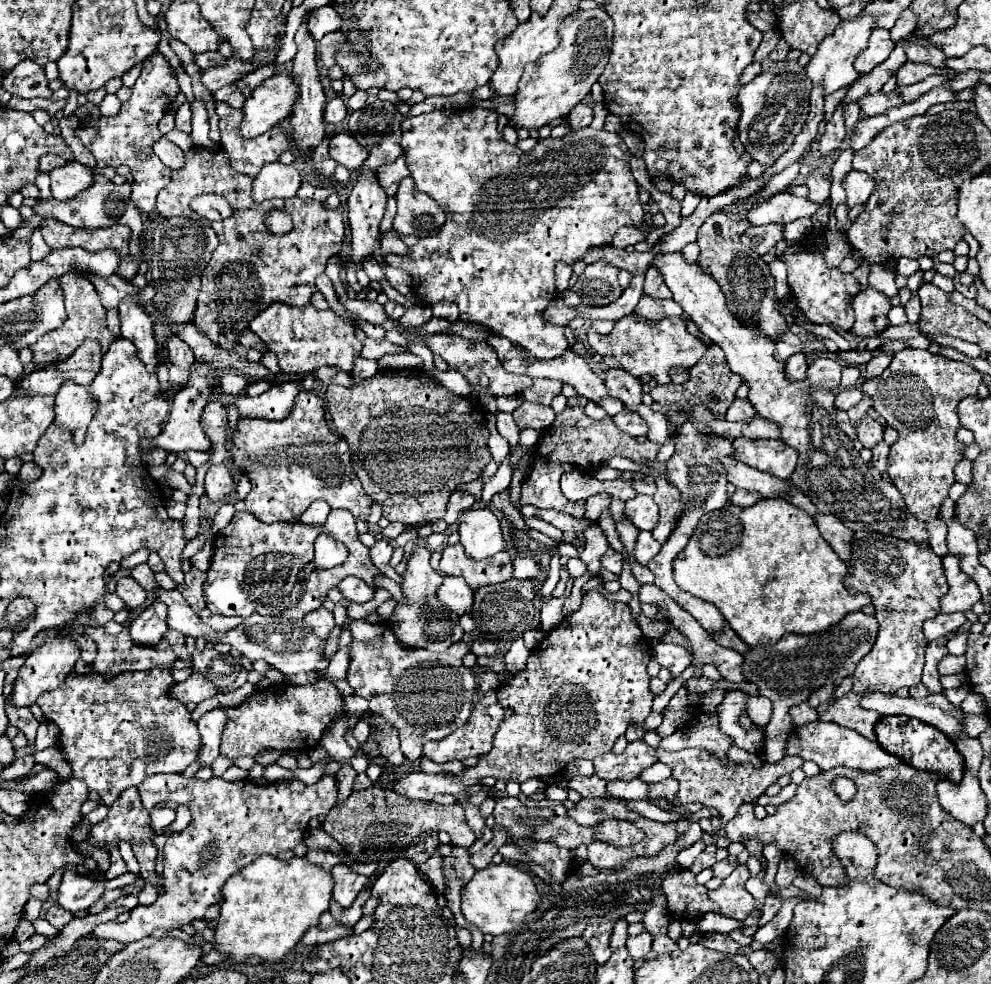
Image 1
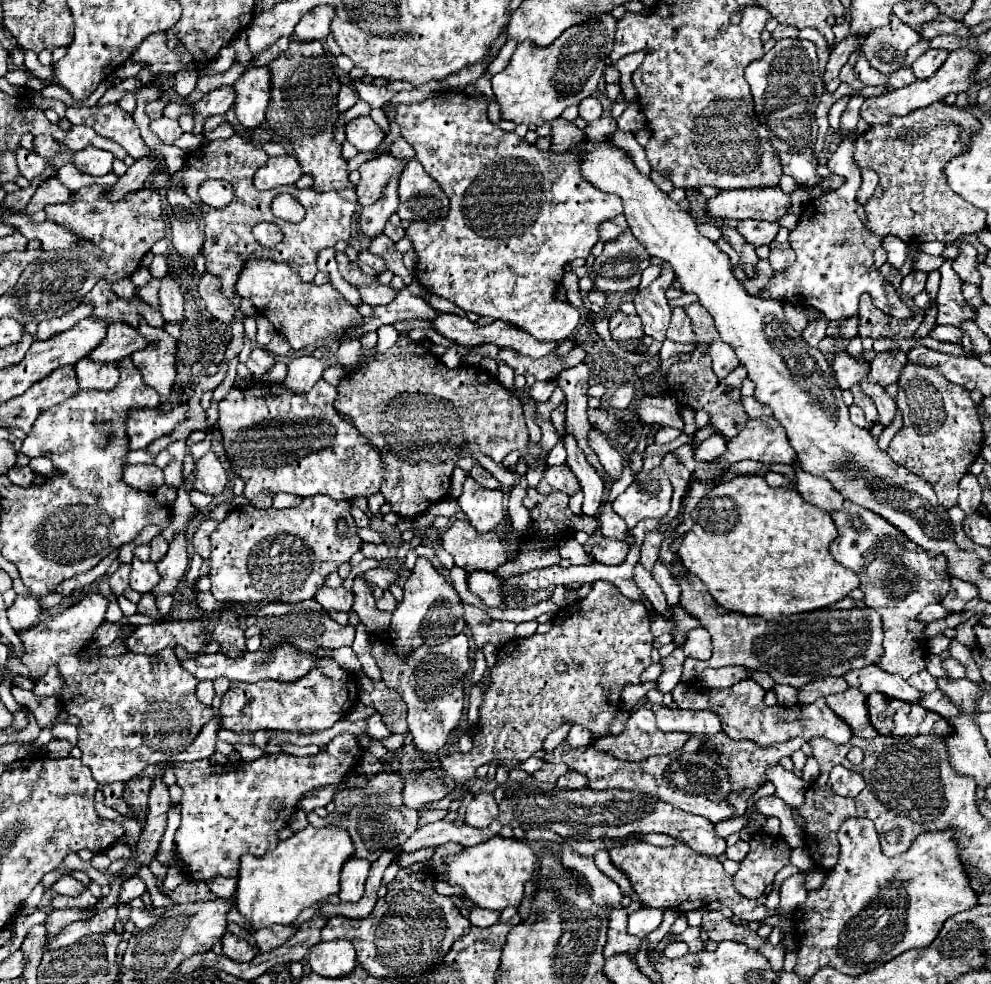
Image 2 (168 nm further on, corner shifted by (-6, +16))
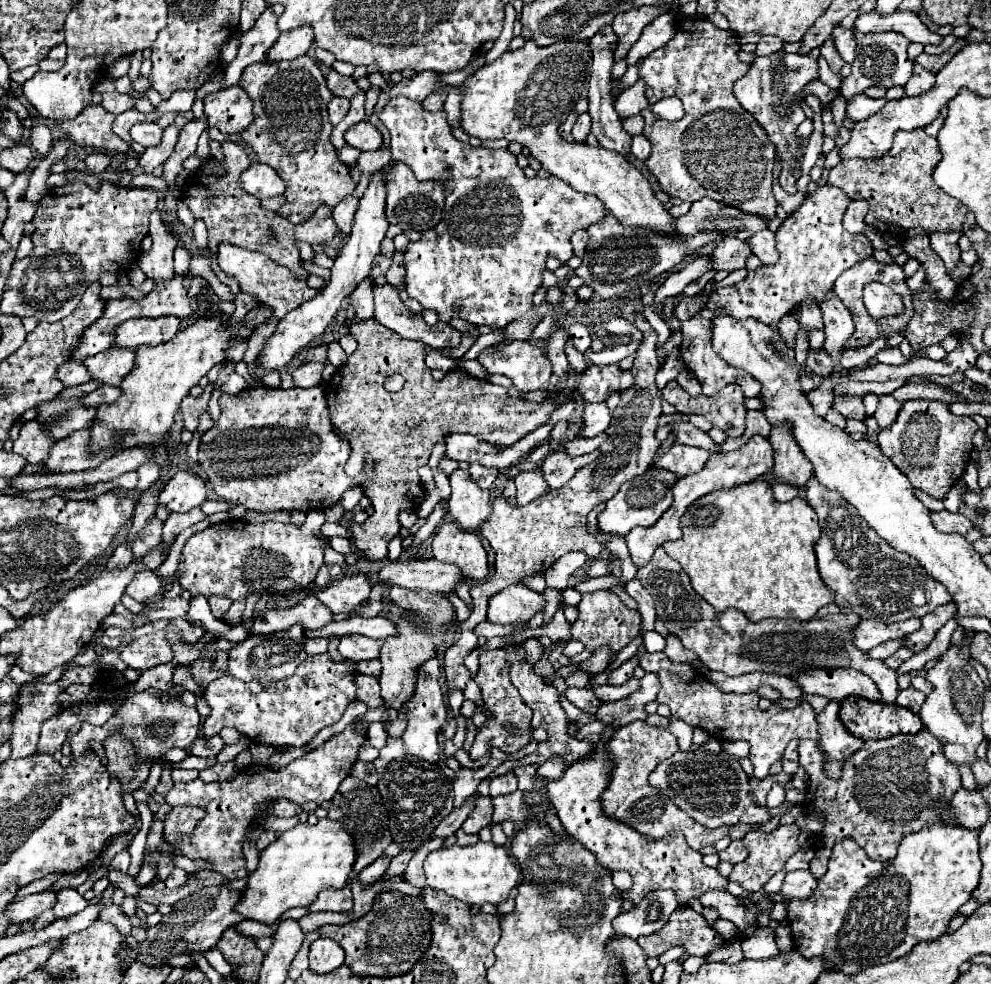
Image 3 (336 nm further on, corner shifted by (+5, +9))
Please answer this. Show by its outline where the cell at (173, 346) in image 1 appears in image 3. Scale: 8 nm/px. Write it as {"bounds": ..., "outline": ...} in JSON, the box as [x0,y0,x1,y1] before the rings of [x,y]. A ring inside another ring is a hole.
{"bounds":[138,211,178,283],"outline":[[[152,211],[152,215],[150,215],[148,235],[152,237],[152,249],[140,257],[140,261],[138,261],[140,269],[146,273],[146,277],[154,279],[156,283],[160,279],[172,279],[172,275],[174,275],[172,253],[174,253],[174,247],[178,245],[178,239],[166,227],[166,223],[158,211]]]}

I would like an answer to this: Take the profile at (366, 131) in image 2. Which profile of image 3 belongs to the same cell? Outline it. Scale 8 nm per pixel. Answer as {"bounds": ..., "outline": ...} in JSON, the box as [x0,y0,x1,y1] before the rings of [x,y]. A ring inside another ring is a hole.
{"bounds":[344,121,382,151],"outline":[[[360,121],[352,125],[344,137],[348,145],[360,151],[376,151],[382,147],[382,133],[370,121]]]}

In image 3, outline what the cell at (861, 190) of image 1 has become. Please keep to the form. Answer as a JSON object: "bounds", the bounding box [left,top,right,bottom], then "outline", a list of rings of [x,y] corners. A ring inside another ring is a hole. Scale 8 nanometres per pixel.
{"bounds":[844,199,868,233],"outline":[[[862,199],[852,201],[844,215],[844,229],[848,233],[862,233],[866,229],[866,223],[864,223],[866,211],[868,211],[868,203],[864,203]]]}

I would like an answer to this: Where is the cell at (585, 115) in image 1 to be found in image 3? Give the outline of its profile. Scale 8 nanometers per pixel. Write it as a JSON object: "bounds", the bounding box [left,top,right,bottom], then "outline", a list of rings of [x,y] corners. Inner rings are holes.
{"bounds":[572,113,590,143],"outline":[[[582,113],[578,115],[576,123],[574,123],[574,129],[572,129],[572,137],[576,143],[584,143],[586,137],[590,133],[590,115],[588,113]]]}

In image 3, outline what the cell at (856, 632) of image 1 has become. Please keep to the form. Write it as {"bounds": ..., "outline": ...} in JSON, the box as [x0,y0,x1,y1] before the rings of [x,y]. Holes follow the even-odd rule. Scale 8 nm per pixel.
{"bounds":[636,547,898,703],"outline":[[[658,547],[654,551],[654,557],[650,559],[650,563],[642,569],[638,569],[636,577],[640,579],[640,583],[648,589],[650,595],[654,595],[654,605],[656,605],[656,613],[658,617],[664,621],[664,625],[668,627],[668,631],[672,635],[676,635],[684,647],[692,649],[698,653],[700,661],[710,669],[710,671],[720,671],[726,675],[742,675],[742,673],[754,673],[754,671],[764,671],[764,673],[776,673],[776,675],[794,675],[812,667],[852,667],[856,671],[866,673],[868,677],[872,677],[872,681],[878,685],[878,689],[882,691],[884,703],[896,703],[896,695],[898,695],[898,685],[896,685],[896,671],[888,669],[882,661],[878,659],[868,659],[864,651],[860,651],[852,639],[848,639],[848,631],[844,631],[844,627],[852,627],[852,623],[858,623],[860,617],[858,615],[832,615],[830,619],[812,619],[812,621],[796,621],[796,619],[762,619],[758,623],[752,623],[746,619],[744,613],[740,611],[722,611],[716,613],[716,609],[706,603],[700,595],[696,595],[696,591],[690,585],[690,579],[686,575],[686,571],[680,567],[680,563],[676,563],[674,559],[670,559],[666,555],[666,551],[662,547]]]}

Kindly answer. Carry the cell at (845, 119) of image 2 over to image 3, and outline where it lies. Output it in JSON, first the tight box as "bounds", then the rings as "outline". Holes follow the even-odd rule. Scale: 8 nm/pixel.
{"bounds":[846,95,886,121],"outline":[[[856,95],[848,101],[846,113],[852,121],[860,121],[860,119],[870,117],[876,111],[880,111],[884,107],[884,103],[886,103],[886,99],[872,99],[872,97],[866,97],[866,95]]]}

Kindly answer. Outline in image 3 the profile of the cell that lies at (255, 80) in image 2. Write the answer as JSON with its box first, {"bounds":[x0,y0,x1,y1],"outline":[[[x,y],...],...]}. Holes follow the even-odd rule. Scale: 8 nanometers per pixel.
{"bounds":[204,85,252,135],"outline":[[[238,85],[204,97],[204,115],[208,127],[220,129],[224,135],[242,133],[252,121],[252,99]]]}

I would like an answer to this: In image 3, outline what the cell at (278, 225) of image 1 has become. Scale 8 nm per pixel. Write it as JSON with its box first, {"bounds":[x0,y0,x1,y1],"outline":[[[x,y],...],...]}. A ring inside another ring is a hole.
{"bounds":[238,55,356,225],"outline":[[[302,55],[292,61],[254,63],[244,69],[238,85],[254,101],[254,121],[240,137],[254,149],[260,161],[276,169],[286,185],[286,207],[276,211],[280,217],[300,225],[308,221],[320,205],[334,207],[354,191],[356,183],[350,177],[350,169],[338,159],[330,143],[332,125],[328,121],[328,103],[334,95],[326,87],[316,59]]]}

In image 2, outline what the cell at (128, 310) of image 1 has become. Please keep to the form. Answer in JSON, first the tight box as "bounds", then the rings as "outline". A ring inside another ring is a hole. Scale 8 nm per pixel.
{"bounds":[131,322,175,402],"outline":[[[139,322],[139,334],[147,340],[147,346],[131,356],[133,364],[141,368],[143,380],[147,386],[155,388],[161,394],[161,402],[167,402],[171,386],[175,382],[175,340],[163,330]]]}

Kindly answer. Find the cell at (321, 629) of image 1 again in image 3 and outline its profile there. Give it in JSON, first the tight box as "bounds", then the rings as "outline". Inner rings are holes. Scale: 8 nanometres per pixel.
{"bounds":[316,573,370,611],"outline":[[[364,573],[356,575],[344,575],[336,581],[332,581],[326,589],[318,591],[316,597],[332,611],[354,611],[362,601],[366,601],[370,595],[370,581]]]}

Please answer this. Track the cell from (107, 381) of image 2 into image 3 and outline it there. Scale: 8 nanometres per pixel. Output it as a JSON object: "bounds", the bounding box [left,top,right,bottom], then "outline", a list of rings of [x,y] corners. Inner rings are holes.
{"bounds":[84,347,136,387],"outline":[[[110,347],[108,351],[102,351],[100,355],[92,355],[84,359],[84,365],[92,373],[94,381],[106,383],[112,387],[118,387],[120,381],[132,371],[134,367],[134,355],[136,351],[132,349],[118,349]]]}

